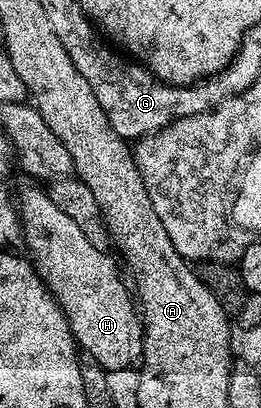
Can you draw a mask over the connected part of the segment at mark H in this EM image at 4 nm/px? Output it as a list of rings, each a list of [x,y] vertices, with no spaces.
[[[24,183],[28,184],[21,186],[20,196],[18,192],[20,230],[24,237],[24,248],[32,261],[32,265],[36,267],[36,273],[39,274],[53,298],[57,300],[60,308],[66,314],[68,325],[77,345],[83,351],[89,352],[107,371],[133,367],[141,359],[142,348],[137,337],[136,340],[132,337],[135,332],[136,335],[138,332],[137,325],[136,328],[132,325],[135,320],[137,323],[138,316],[134,311],[134,296],[129,285],[126,280],[126,285],[124,285],[124,280],[120,277],[115,262],[110,258],[111,255],[108,252],[98,250],[98,246],[94,246],[90,242],[90,238],[86,238],[86,234],[82,234],[81,228],[74,223],[74,218],[62,214],[62,210],[58,210],[58,206],[54,206],[51,195],[45,189],[43,192],[40,189],[43,187],[39,183]]]

